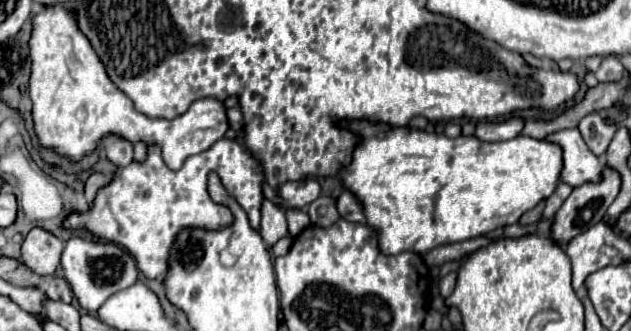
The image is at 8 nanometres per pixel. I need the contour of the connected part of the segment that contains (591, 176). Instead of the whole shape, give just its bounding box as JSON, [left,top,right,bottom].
[546,128,604,186]

